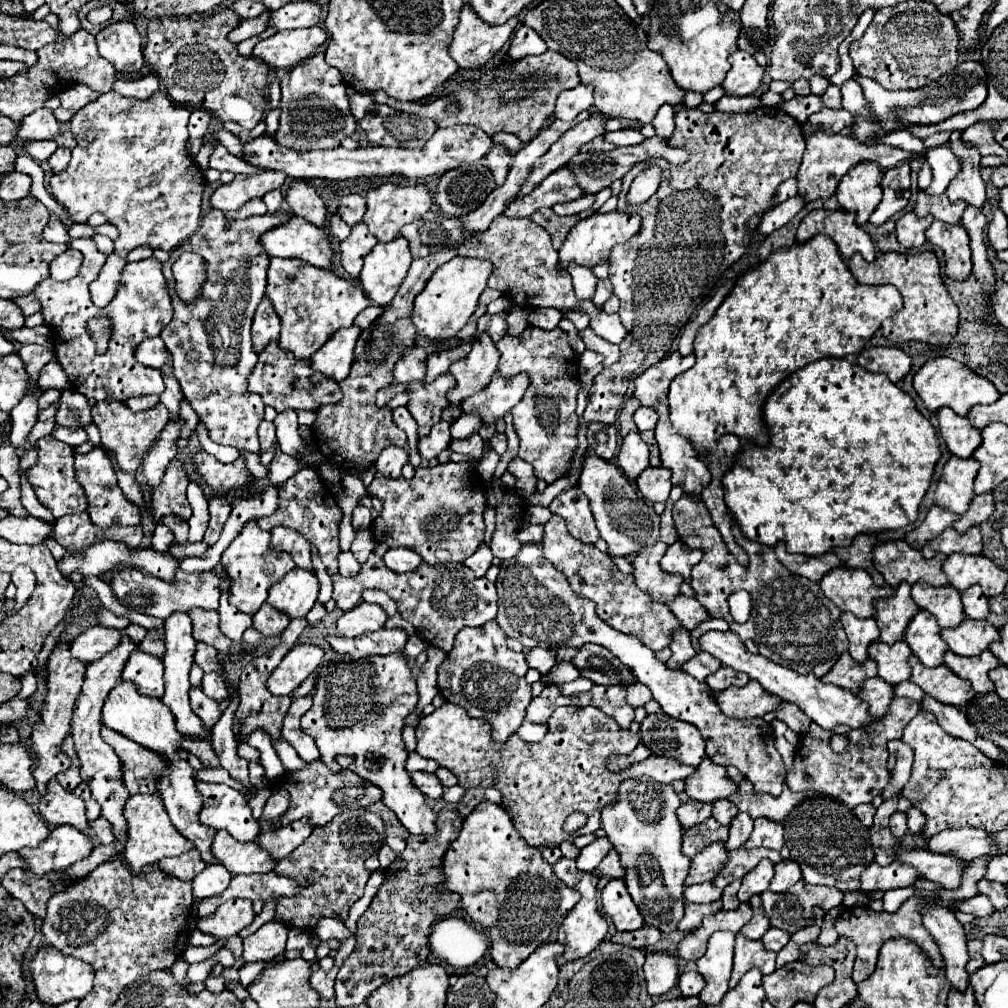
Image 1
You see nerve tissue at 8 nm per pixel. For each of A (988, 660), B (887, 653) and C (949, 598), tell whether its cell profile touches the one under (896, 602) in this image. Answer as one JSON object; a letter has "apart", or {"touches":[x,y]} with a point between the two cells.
{"A":"apart","B":{"touches":[890,643]},"C":{"touches":[913,598]}}

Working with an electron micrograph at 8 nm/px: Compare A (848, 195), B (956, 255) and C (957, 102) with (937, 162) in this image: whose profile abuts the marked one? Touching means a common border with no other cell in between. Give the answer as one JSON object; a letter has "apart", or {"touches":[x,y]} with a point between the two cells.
{"A":"apart","B":"apart","C":"apart"}

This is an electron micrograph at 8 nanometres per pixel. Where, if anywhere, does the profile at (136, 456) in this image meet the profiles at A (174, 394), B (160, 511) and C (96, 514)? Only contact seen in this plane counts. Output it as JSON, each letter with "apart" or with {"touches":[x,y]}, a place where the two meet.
{"A":{"touches":[166,408]},"B":"apart","C":{"touches":[105,451]}}

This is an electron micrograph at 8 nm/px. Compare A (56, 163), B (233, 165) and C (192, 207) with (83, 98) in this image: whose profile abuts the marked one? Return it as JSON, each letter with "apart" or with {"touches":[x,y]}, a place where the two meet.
{"A":"apart","B":"apart","C":{"touches":[81,108]}}

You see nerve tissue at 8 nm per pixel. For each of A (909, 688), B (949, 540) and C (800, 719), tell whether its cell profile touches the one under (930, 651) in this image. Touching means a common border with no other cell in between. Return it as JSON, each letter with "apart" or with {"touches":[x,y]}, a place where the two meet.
{"A":"apart","B":"apart","C":"apart"}

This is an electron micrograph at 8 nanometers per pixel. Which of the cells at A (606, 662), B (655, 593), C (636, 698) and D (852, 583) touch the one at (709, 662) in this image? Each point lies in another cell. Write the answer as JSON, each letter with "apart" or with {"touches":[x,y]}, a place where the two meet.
{"A":"apart","B":"apart","C":"apart","D":"apart"}

